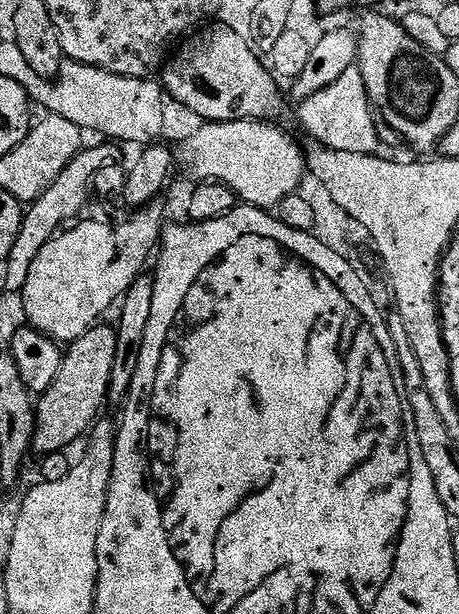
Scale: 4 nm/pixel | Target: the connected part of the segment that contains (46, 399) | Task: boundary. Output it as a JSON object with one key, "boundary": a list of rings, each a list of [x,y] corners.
{"boundary":[[[99,322],[89,328],[79,340],[73,341],[65,349],[60,366],[60,374],[56,374],[56,382],[48,386],[48,390],[41,393],[36,400],[36,423],[34,425],[33,451],[39,454],[61,452],[69,449],[69,444],[74,444],[78,439],[85,437],[93,429],[99,419],[98,411],[102,403],[107,403],[110,395],[110,379],[112,378],[112,362],[116,362],[116,331],[106,322]]]}

